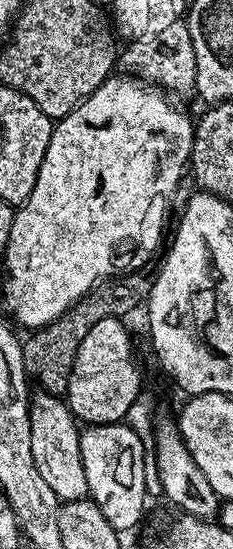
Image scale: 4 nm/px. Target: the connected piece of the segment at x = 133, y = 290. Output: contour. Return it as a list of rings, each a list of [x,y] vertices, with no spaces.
[[[151,266],[142,269],[133,269],[119,277],[111,278],[91,290],[78,303],[74,303],[58,319],[49,325],[27,334],[23,338],[24,346],[24,372],[33,382],[40,384],[39,388],[45,393],[57,395],[67,394],[70,383],[70,371],[74,367],[74,359],[82,339],[86,339],[90,327],[95,327],[102,319],[118,317],[127,318],[127,313],[132,313],[136,308],[143,306],[152,293],[156,282],[157,270]]]

